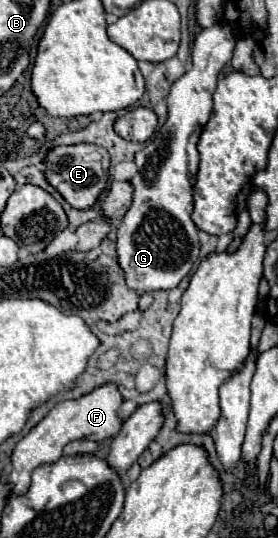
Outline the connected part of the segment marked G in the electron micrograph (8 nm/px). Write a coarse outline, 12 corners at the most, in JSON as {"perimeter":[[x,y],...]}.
{"perimeter":[[197,35],[169,117],[135,155],[117,229],[127,285],[175,289],[199,259],[197,143],[235,35]]}

